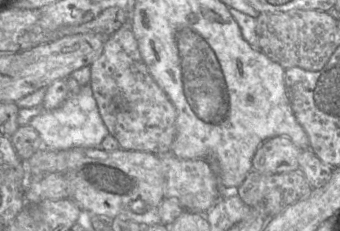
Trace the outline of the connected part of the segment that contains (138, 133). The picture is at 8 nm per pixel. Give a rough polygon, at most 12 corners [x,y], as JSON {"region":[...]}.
{"region":[[129,23],[106,38],[89,84],[124,150],[169,153],[175,106]]}

